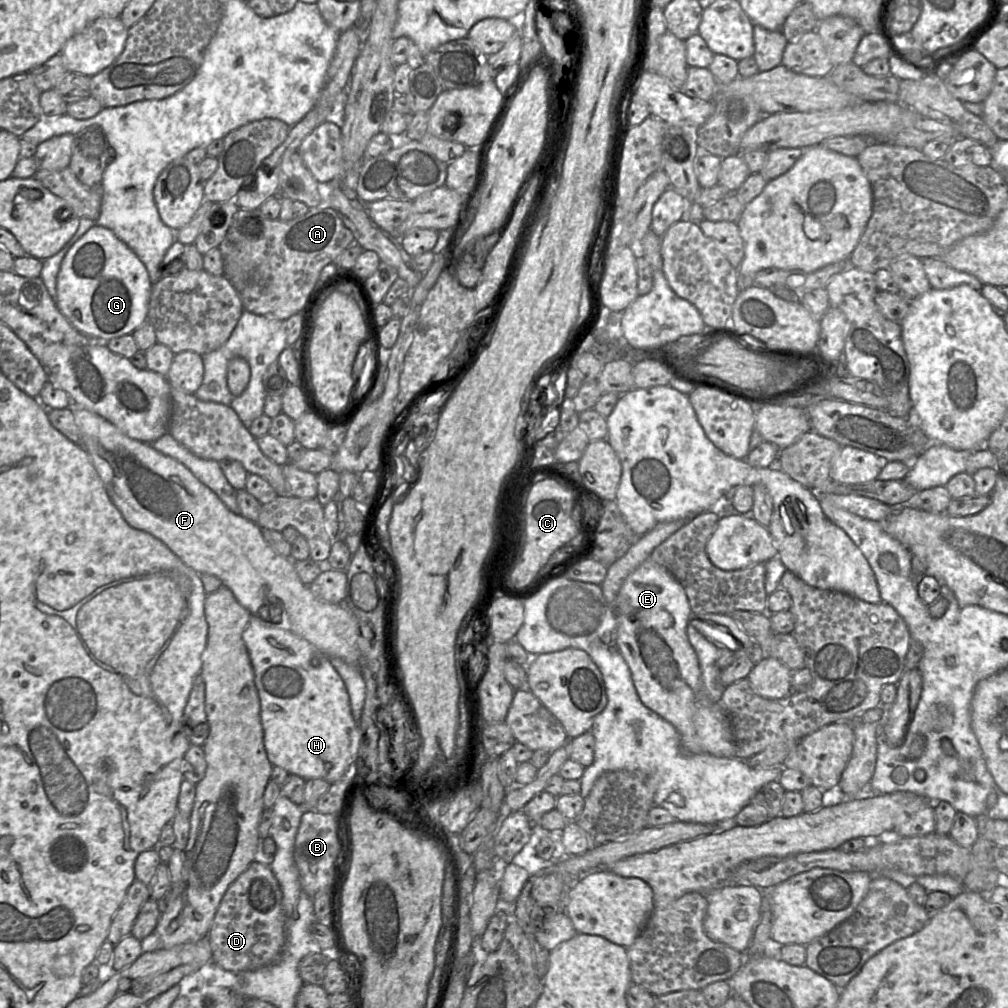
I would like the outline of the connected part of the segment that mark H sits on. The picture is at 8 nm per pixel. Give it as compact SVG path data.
M251 615L243 641L254 670L260 698L264 747L273 766L303 779L324 779L332 784L341 780L354 762L360 747L360 728L352 716L348 691L330 658L308 640L290 630L270 628Z

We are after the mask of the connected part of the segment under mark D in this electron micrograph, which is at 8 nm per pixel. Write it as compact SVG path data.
M252 862L227 889L208 933L212 962L241 974L275 964L284 949L285 911L279 882L269 865Z

